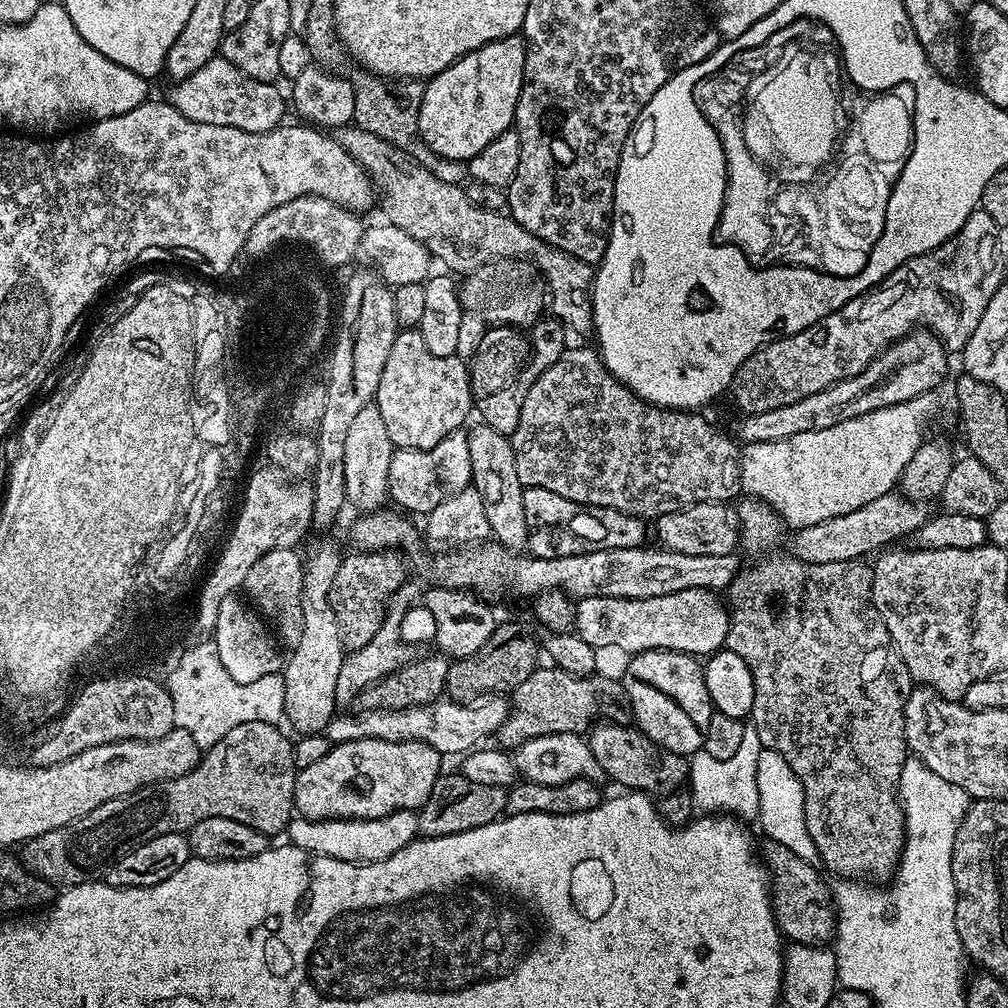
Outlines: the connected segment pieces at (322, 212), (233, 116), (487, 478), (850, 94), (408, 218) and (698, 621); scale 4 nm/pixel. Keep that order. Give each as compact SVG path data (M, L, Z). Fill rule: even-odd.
M321 196L294 198L294 202L274 206L270 214L262 214L262 218L254 222L254 230L250 230L244 243L243 255L264 256L274 251L279 244L305 244L320 255L322 263L340 268L351 262L352 255L357 255L360 239L364 237L366 224L359 219L363 220L353 209L344 208Z
M219 54L206 62L202 70L194 70L190 78L175 81L171 86L173 88L166 95L167 103L174 105L194 122L206 122L210 126L230 126L247 132L269 132L281 127L285 119L286 96L276 89L275 83L267 84L242 74L238 66L226 62Z
M486 423L474 424L467 429L472 466L471 487L476 488L482 498L482 510L486 510L486 522L490 522L492 531L491 539L506 550L523 553L528 548L528 527L524 509L525 487L518 478L518 462L514 462L511 439Z
M796 16L796 20L788 20L788 24L780 24L776 32L768 32L760 44L748 44L748 48L736 48L724 64L716 64L712 72L704 72L700 80L692 80L692 108L700 112L700 120L704 120L704 136L716 136L716 144L720 144L720 164L724 164L724 184L720 184L720 204L716 204L716 216L708 220L708 248L732 248L732 252L740 252L740 260L752 268L752 272L780 272L780 268L792 268L792 272L816 272L816 276L828 276L828 280L856 280L868 264L872 264L870 250L880 248L880 240L884 240L884 232L888 232L888 208L892 208L892 196L896 196L896 184L903 177L904 164L908 156L916 156L916 108L924 108L924 88L916 88L912 80L896 80L896 84L884 84L884 88L864 88L856 76L852 76L852 68L848 68L848 52L844 52L844 40L840 40L840 32L832 28L832 24L824 22L824 16Z
M355 126L341 128L340 144L364 167L364 173L372 179L373 189L384 199L387 219L394 226L406 230L410 238L424 244L424 249L436 256L453 273L467 274L505 258L527 258L536 265L546 289L546 304L551 315L561 324L576 332L593 331L592 327L592 282L593 265L574 258L554 246L539 240L526 230L511 215L492 212L485 206L477 206L459 184L442 182L434 178L426 166L418 166L402 150L390 146L382 138Z
M691 588L678 590L678 594L662 594L654 598L627 600L626 598L582 598L576 600L576 622L574 631L582 638L582 642L590 642L597 650L617 648L620 652L635 654L648 652L651 648L664 648L668 652L685 652L687 656L707 658L721 651L728 642L728 609L725 601L720 600L710 588Z

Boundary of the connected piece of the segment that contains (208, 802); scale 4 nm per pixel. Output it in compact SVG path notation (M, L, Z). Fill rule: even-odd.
M242 722L242 726L234 726L226 738L214 742L214 746L201 755L194 770L182 774L177 780L160 780L147 788L139 788L129 796L121 796L98 806L98 810L90 810L90 814L58 830L50 830L38 838L24 841L23 863L43 876L49 884L73 888L76 884L101 879L121 856L150 842L150 838L175 832L187 834L204 818L234 818L234 822L242 822L242 826L254 826L254 830L263 836L275 838L279 832L281 835L294 818L294 786L298 769L292 753L293 741L288 741L280 730L277 725L266 722Z

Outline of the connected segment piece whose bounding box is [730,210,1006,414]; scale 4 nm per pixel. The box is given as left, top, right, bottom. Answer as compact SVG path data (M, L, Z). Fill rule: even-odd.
M982 210L972 212L970 218L966 218L966 222L962 222L962 230L958 230L958 234L954 234L949 240L942 242L942 246L938 246L926 254L918 254L914 258L910 258L905 264L898 266L898 270L890 273L881 284L877 284L869 292L862 293L858 298L846 302L846 306L834 310L834 314L826 314L826 318L814 322L814 326L806 326L806 330L798 330L798 334L783 336L781 340L770 342L766 346L762 346L754 354L750 354L750 358L746 358L746 362L742 362L742 366L738 366L738 370L732 379L730 397L732 396L733 402L741 408L741 413L766 414L766 410L778 410L778 406L790 406L802 398L810 398L812 394L818 394L846 378L857 376L884 349L896 343L897 340L901 340L903 336L909 335L917 326L923 326L925 329L931 330L944 343L944 347L949 353L959 353L966 346L966 342L970 342L970 334L974 334L974 329L978 326L983 312L986 311L986 306L990 306L990 298L994 298L994 294L998 291L1000 285L1005 283L1004 252L1000 249L1000 236L1002 236L1002 229L994 222L994 218L990 218L990 214L986 214Z

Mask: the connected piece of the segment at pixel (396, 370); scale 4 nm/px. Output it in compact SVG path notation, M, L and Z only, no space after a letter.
M419 330L397 331L374 403L386 422L393 449L430 450L450 433L461 431L469 423L468 415L473 415L469 365L457 355L438 358L430 354Z

